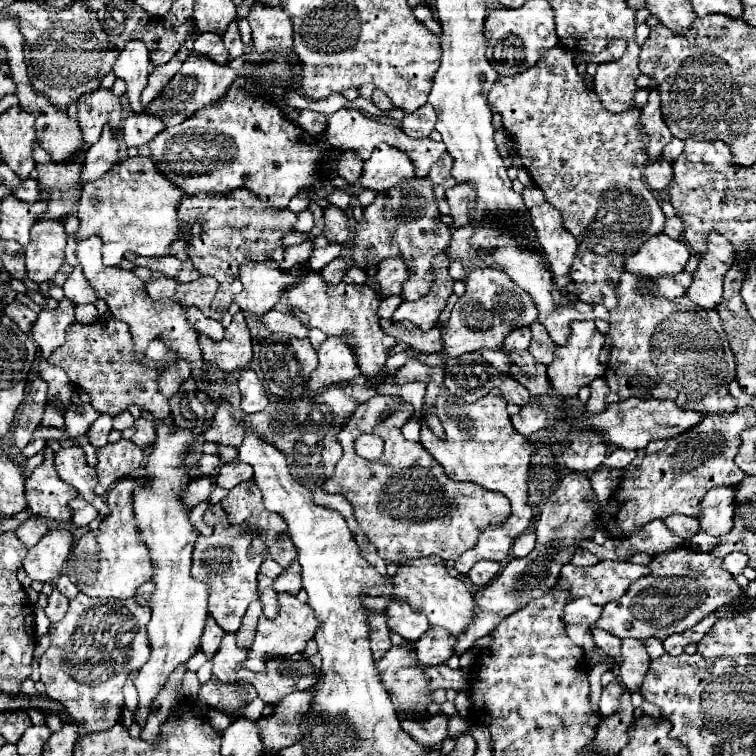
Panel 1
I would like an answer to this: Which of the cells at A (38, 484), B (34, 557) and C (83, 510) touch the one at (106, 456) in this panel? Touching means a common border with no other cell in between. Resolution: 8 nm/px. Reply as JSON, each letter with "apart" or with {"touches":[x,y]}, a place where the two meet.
{"A":"apart","B":"apart","C":"apart"}

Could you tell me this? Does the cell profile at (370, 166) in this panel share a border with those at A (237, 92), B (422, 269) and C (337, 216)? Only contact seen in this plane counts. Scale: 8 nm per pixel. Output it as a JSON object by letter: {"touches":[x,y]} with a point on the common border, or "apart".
{"A":{"touches":[394,149]},"B":{"touches":[396,184]},"C":"apart"}

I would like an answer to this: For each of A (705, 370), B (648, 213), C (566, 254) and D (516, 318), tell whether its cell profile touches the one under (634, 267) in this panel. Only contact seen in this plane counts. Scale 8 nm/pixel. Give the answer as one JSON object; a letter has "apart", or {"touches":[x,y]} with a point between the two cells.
{"A":{"touches":[630,273]},"B":{"touches":[638,248]},"C":"apart","D":"apart"}

